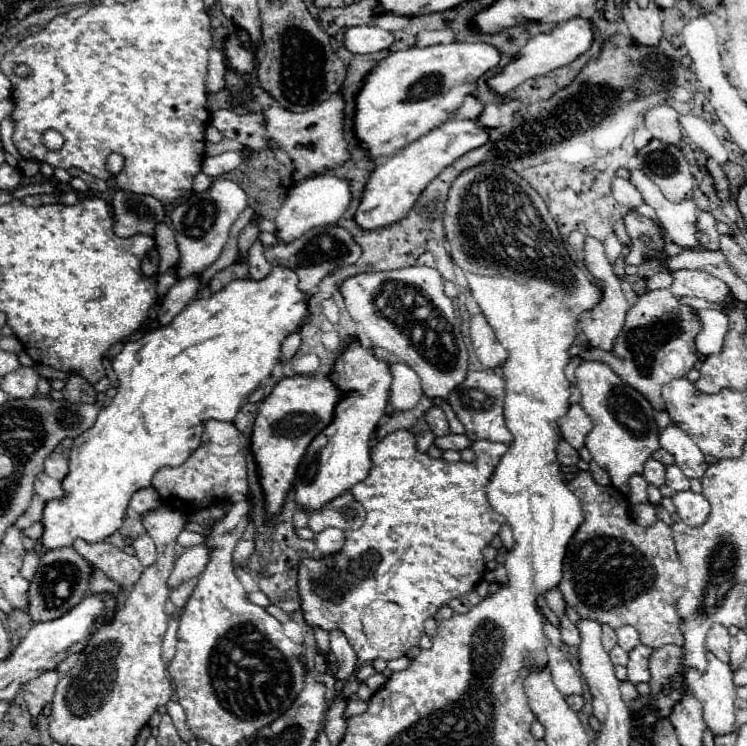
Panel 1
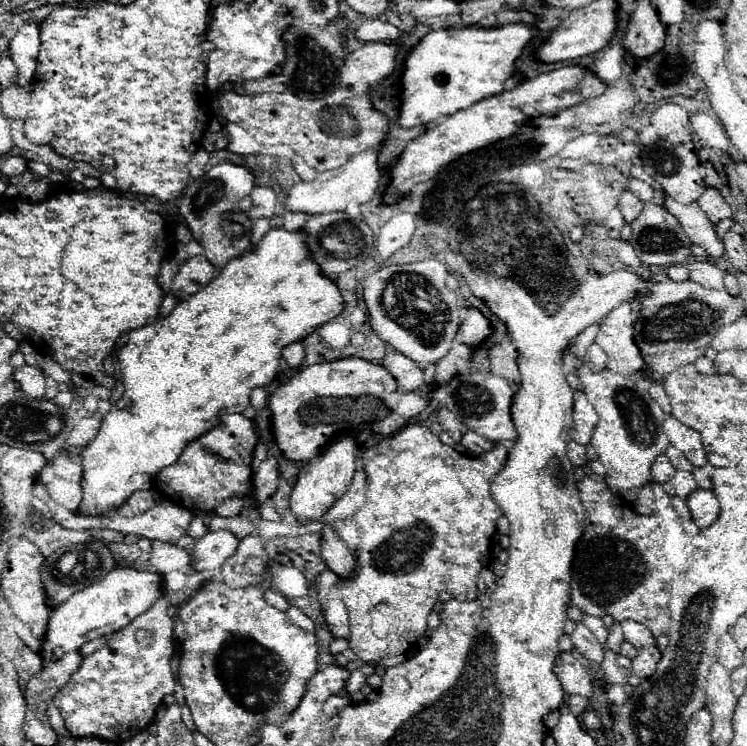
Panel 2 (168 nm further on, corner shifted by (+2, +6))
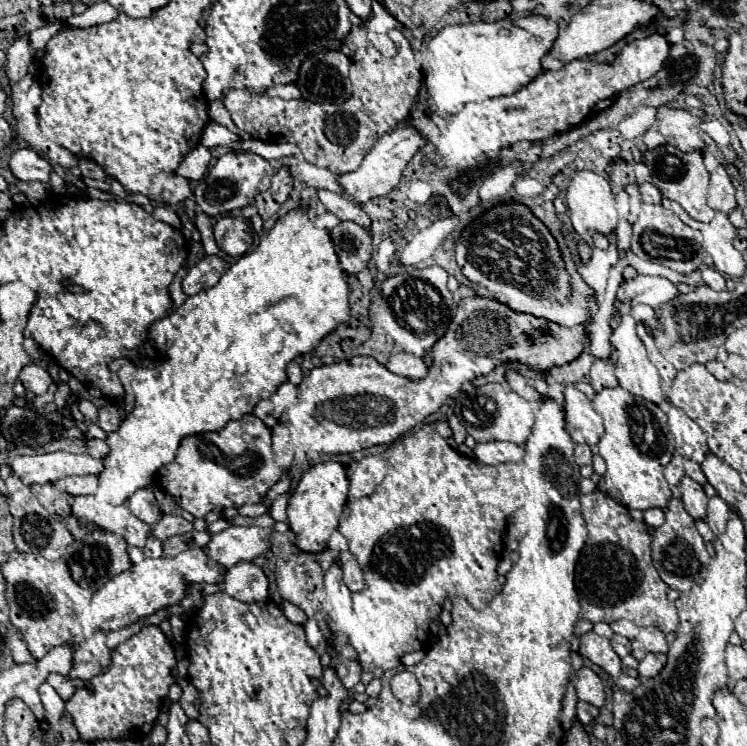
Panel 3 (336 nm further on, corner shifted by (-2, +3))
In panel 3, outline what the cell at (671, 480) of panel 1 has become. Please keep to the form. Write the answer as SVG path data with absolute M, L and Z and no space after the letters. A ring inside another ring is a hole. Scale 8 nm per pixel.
M684 477L680 489L682 489L682 501L684 501L686 511L688 511L694 519L704 519L704 517L706 517L708 497L706 497L702 485L696 483L696 481L692 481L690 477Z

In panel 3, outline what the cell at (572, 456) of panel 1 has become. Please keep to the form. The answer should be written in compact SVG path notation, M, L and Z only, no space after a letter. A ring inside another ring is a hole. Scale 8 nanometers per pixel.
M576 445L574 449L574 459L576 463L582 467L582 465L592 465L592 451L588 445Z

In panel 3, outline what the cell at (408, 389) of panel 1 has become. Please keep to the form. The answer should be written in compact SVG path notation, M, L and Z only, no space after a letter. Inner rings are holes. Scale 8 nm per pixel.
M396 353L388 359L386 367L402 377L410 377L410 379L422 379L428 373L428 367L424 363L422 357L410 355L410 353Z

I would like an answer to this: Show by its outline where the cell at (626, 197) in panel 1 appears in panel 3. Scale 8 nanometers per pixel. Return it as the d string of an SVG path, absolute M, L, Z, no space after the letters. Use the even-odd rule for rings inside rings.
M642 183L642 185L640 185L640 193L642 193L642 201L644 201L644 203L654 203L654 205L662 203L662 193L660 193L658 187L652 185L652 183Z

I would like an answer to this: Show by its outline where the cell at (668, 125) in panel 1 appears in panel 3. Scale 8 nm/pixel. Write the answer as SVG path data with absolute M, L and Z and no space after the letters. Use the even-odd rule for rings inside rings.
M658 109L658 131L666 137L666 141L680 151L700 151L704 141L700 137L700 119L682 109Z

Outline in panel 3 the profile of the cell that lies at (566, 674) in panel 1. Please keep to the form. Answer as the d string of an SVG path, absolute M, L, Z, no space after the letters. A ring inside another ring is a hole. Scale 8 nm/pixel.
M582 667L576 677L574 677L574 683L576 683L576 693L578 693L578 699L580 701L586 701L586 703L592 703L594 707L602 707L604 701L606 701L606 691L604 691L604 685L602 685L602 679L588 667Z

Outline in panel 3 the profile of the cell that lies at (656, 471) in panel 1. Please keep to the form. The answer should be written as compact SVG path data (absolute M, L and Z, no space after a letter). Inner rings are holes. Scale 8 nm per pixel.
M676 453L676 455L672 457L672 461L666 465L664 477L666 477L666 481L668 481L670 485L680 485L680 479L684 477L684 459L682 459L678 453Z

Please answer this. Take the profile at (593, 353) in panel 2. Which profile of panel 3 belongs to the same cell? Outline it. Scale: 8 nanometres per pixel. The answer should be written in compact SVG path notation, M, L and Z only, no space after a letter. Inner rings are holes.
M594 361L592 371L590 371L590 377L592 377L592 385L594 385L596 389L616 387L616 385L618 385L618 379L614 377L612 365L610 365L608 361Z

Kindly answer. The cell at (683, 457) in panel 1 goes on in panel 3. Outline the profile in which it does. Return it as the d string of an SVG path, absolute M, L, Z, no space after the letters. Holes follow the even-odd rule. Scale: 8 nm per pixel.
M668 405L666 415L668 415L668 427L676 439L676 451L690 461L702 463L708 453L706 433L680 407Z

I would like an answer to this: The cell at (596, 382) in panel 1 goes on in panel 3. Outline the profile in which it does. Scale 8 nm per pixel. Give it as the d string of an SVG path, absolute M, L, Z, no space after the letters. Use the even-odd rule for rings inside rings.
M622 387L602 389L594 397L594 411L602 415L606 435L600 439L600 457L606 461L606 475L598 488L622 503L626 509L666 509L672 499L670 485L664 479L664 467L674 455L674 439L666 423L666 413L642 399L636 399Z

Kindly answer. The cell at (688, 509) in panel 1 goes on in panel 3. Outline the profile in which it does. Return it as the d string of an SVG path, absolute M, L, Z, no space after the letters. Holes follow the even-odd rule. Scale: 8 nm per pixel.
M718 495L712 497L708 501L708 515L706 515L706 523L710 525L710 529L716 533L716 535L722 535L726 531L726 523L730 519L730 509L728 505L724 503L724 499L720 499Z

